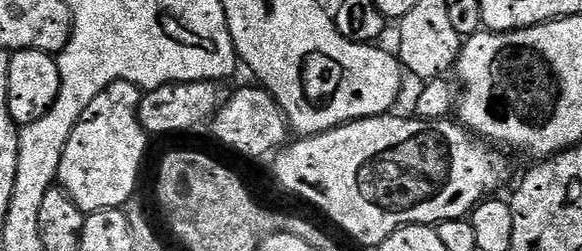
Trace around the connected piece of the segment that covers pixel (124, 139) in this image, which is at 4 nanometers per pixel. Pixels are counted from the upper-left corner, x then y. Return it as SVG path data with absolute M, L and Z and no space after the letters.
M116 80L86 110L82 110L82 118L74 126L70 138L66 142L66 150L62 150L62 160L56 175L59 187L79 206L84 213L97 212L107 208L124 208L133 199L136 183L140 180L140 167L144 164L144 151L148 148L149 133L140 125L138 110L142 89L125 80Z

